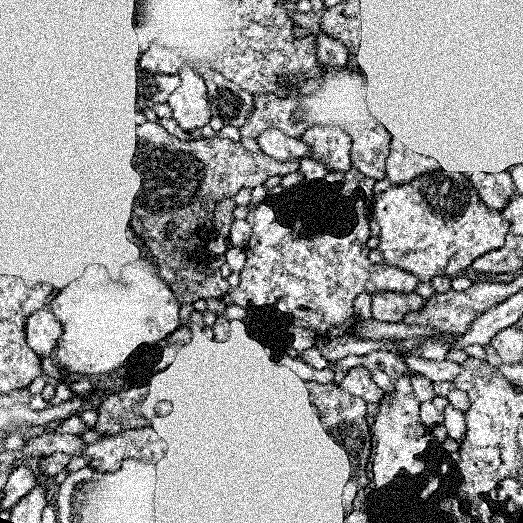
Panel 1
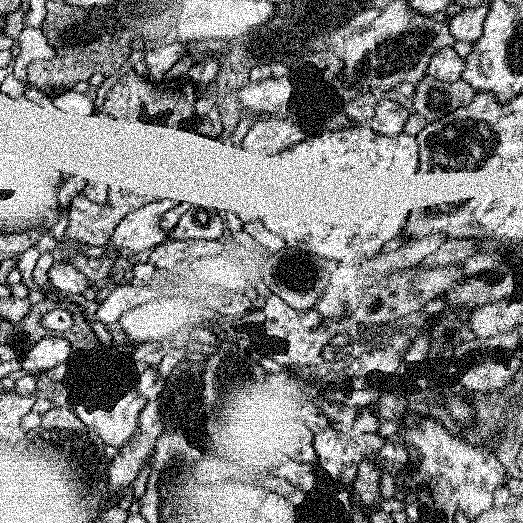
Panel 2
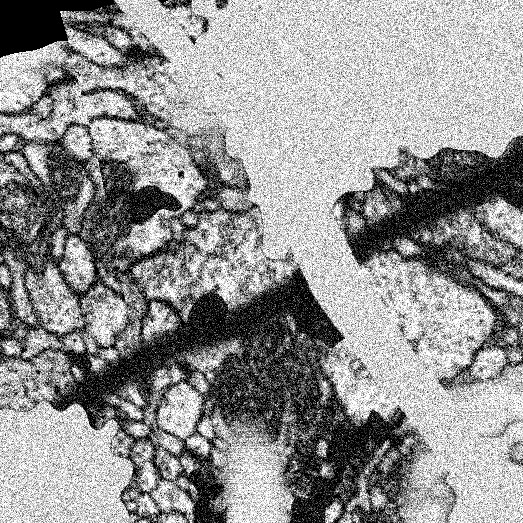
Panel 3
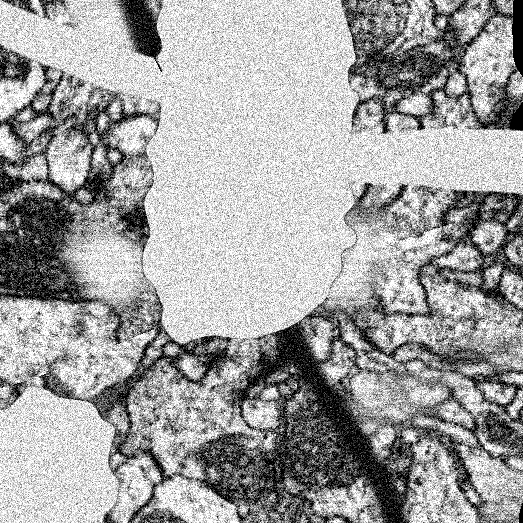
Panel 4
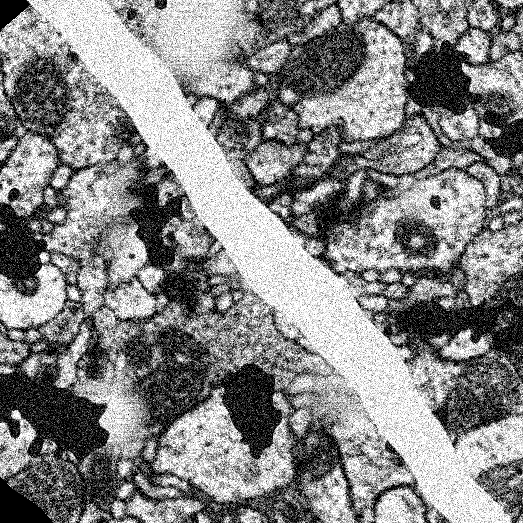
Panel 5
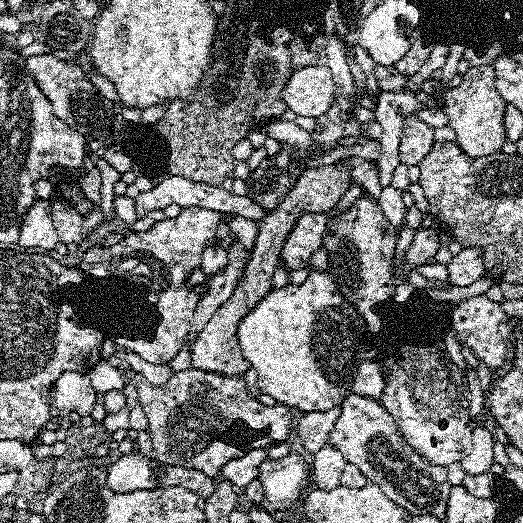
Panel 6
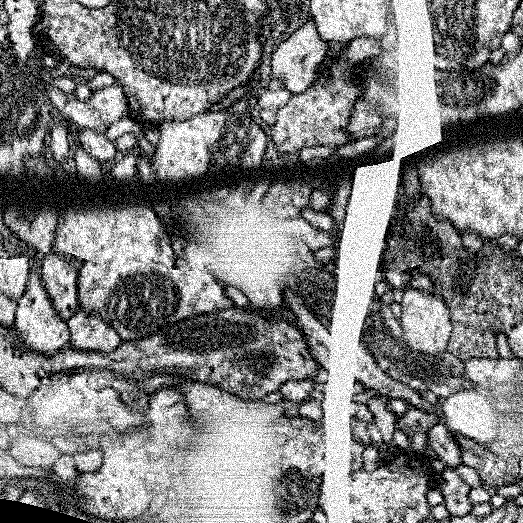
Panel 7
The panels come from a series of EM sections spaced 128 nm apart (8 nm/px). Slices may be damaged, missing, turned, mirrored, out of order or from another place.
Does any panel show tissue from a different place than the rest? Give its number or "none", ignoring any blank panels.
2

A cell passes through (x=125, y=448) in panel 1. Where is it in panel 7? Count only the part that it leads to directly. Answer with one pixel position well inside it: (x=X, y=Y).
(x=470, y=3)

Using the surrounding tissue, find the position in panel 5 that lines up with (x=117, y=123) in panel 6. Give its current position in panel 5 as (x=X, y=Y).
(x=301, y=412)

